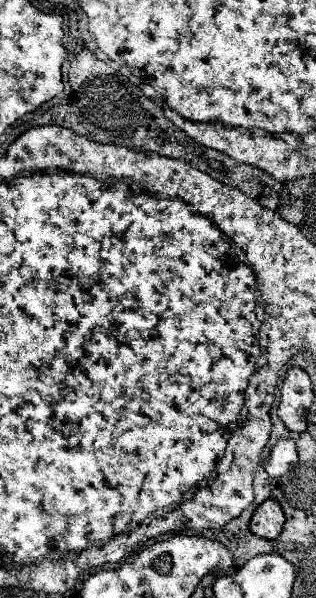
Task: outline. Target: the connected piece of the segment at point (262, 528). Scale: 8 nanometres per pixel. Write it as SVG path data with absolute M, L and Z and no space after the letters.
M266 499L258 505L250 519L250 531L264 539L276 539L284 527L284 511L274 499Z

